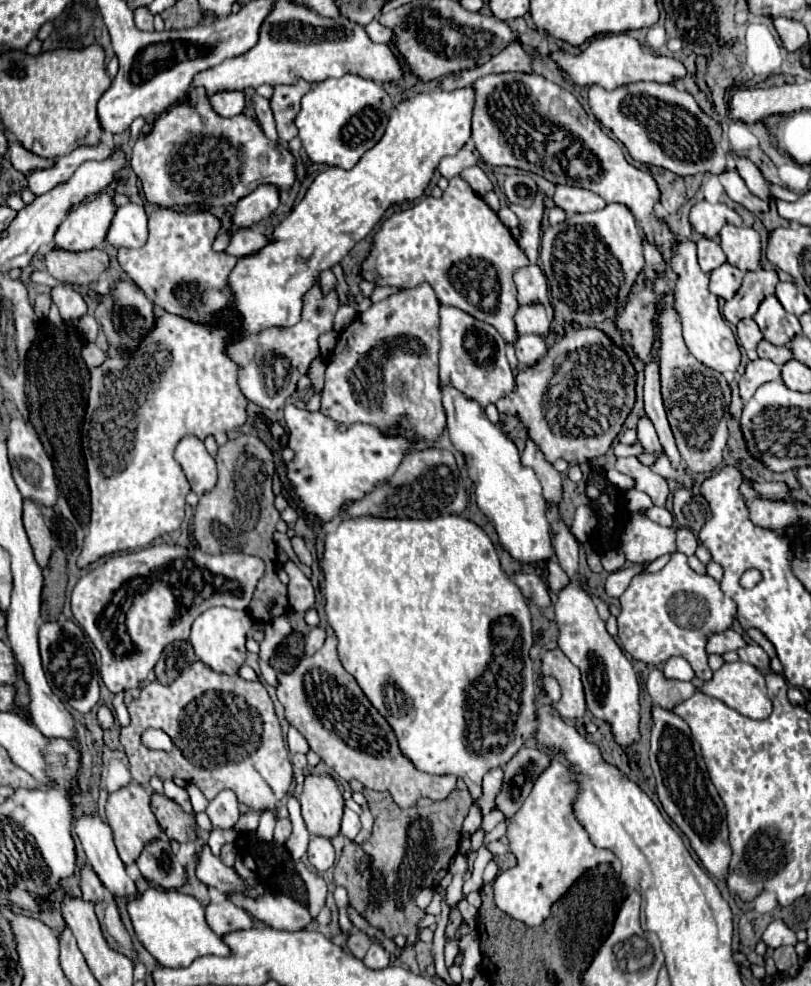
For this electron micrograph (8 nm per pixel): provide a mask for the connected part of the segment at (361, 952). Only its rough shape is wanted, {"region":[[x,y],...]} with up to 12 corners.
{"region":[[353,931],[347,941],[349,951],[363,959],[371,941],[365,933]]}

